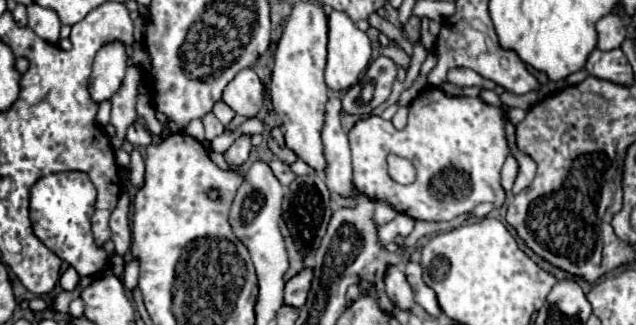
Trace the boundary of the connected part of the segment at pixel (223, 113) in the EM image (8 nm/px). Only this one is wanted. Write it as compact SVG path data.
M218 101L216 105L214 105L214 111L212 111L218 119L220 119L220 123L224 125L224 127L228 127L228 123L234 119L234 111L224 103L224 101Z

